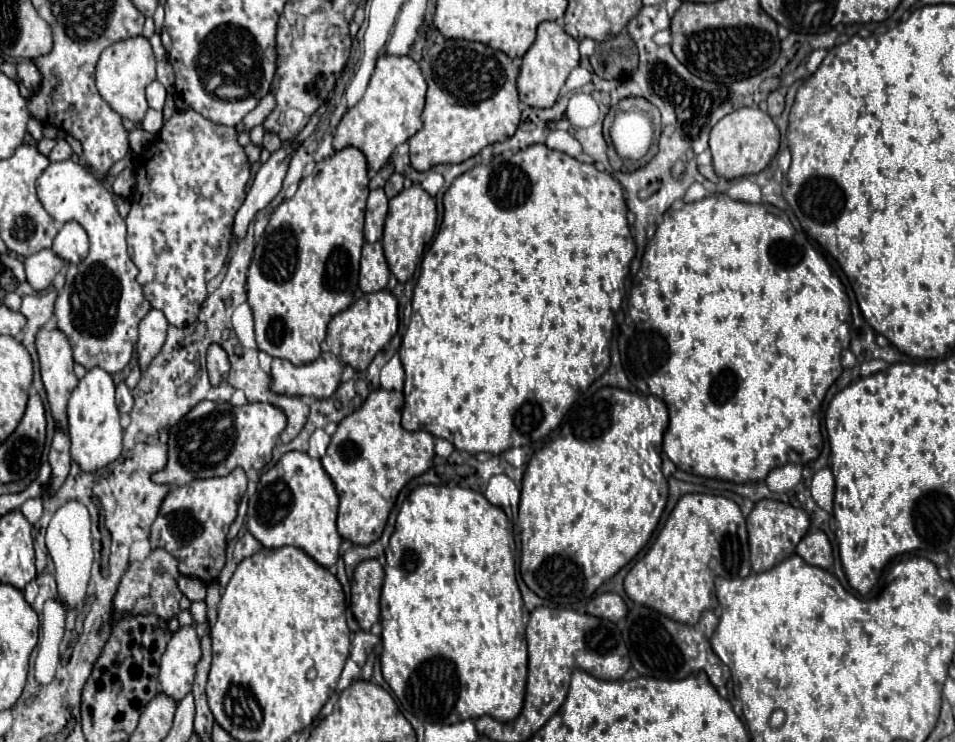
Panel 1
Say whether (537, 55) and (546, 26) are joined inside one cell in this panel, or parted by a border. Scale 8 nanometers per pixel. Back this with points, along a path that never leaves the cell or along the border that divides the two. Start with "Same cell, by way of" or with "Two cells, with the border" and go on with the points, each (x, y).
Same cell, by way of (544, 40)

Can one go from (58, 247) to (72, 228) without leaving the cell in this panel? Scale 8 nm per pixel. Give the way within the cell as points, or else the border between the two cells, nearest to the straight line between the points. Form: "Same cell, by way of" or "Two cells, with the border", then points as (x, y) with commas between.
Same cell, by way of (68, 238)

